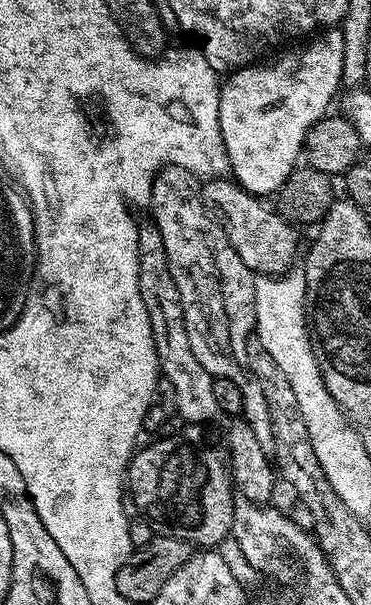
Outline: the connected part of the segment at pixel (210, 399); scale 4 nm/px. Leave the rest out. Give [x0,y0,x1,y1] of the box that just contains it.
[138,220,220,424]

